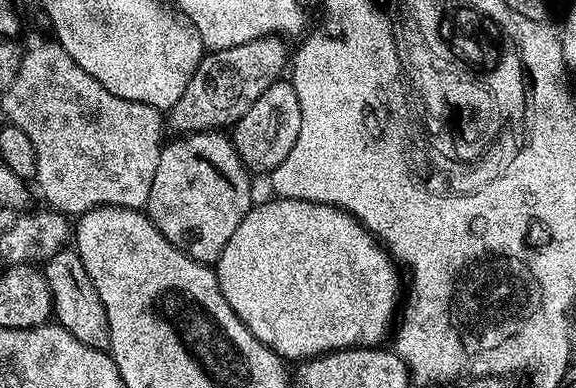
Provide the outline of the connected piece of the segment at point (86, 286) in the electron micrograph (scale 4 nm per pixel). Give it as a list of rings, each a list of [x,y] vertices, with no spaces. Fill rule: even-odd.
[[[64,247],[55,256],[48,257],[41,272],[49,283],[54,320],[63,325],[73,339],[81,339],[85,347],[110,350],[111,336],[105,303],[101,303],[101,295],[97,295],[97,287],[93,287],[93,279],[89,279],[89,271],[85,271],[85,263],[81,263],[74,248]]]

